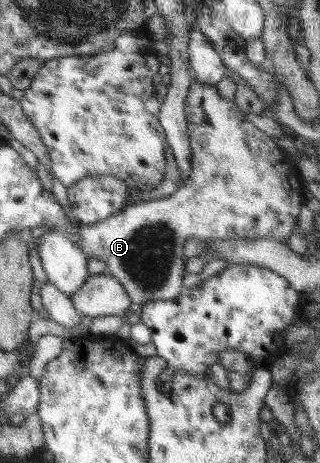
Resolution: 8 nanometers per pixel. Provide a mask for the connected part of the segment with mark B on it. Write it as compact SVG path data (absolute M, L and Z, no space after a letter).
M192 82L188 88L184 111L192 151L192 171L185 184L172 196L149 202L141 201L93 224L79 223L77 235L69 235L69 240L81 248L85 257L101 260L106 265L107 273L123 285L132 302L137 304L173 300L189 292L183 286L186 271L183 244L187 240L275 238L286 243L303 205L302 181L287 152L248 122L233 99L221 98L217 86Z

